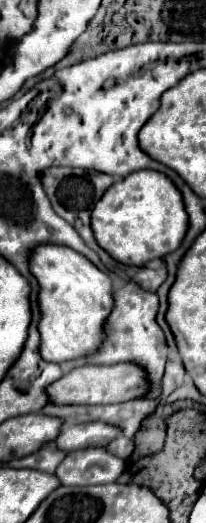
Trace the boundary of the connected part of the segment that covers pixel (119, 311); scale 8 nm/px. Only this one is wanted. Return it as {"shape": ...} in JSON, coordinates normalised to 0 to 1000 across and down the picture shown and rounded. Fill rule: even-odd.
{"shape":[[[621,537],[583,553],[553,556],[553,591],[505,614],[505,652],[476,671],[447,679],[417,679],[398,694],[447,694],[456,690],[592,690],[592,694],[660,694],[709,706],[718,713],[718,732],[738,732],[738,748],[699,755],[699,763],[767,763],[786,751],[777,728],[796,713],[796,694],[816,679],[816,660],[796,648],[796,637],[777,621],[757,618],[757,598],[767,598],[767,568],[757,560],[699,556],[670,541]]]}

